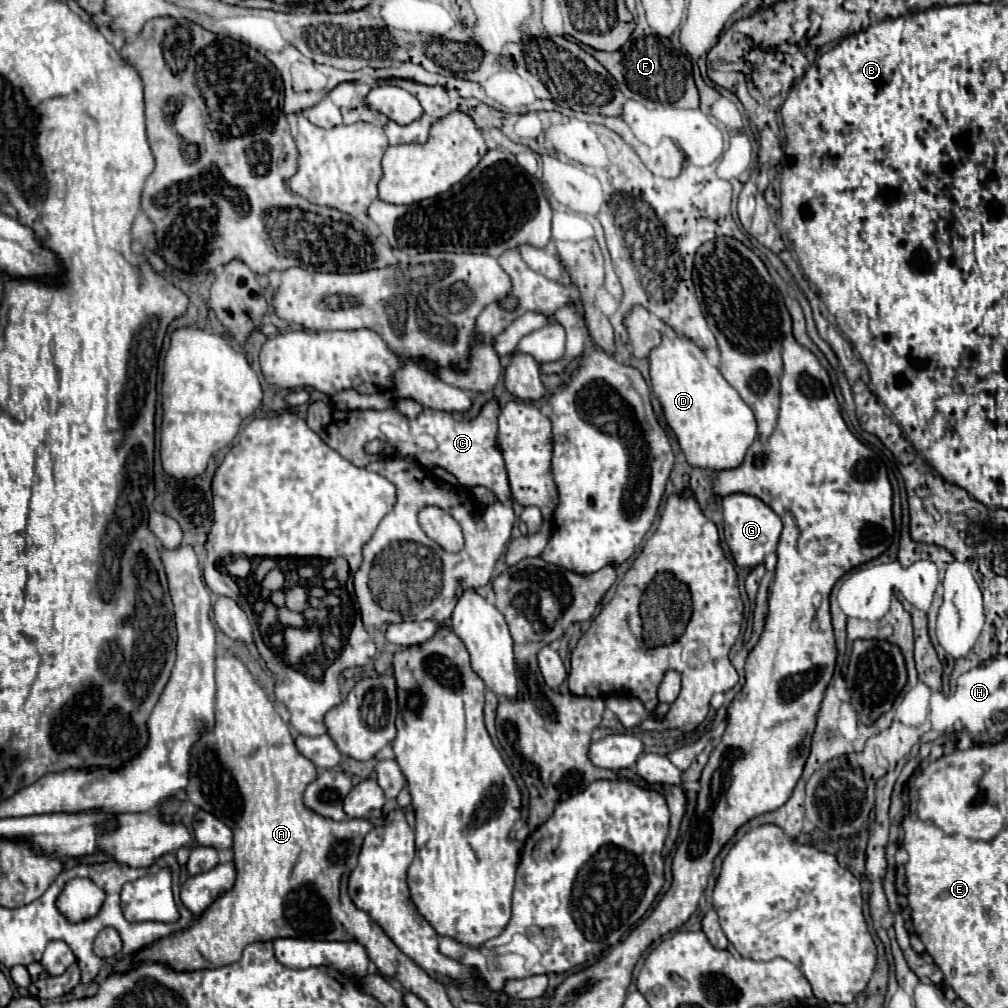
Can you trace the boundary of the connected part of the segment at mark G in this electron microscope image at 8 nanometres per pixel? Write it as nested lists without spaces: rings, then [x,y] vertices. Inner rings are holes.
[[[733,493],[723,499],[723,519],[725,519],[725,537],[739,567],[757,567],[763,559],[773,553],[779,545],[779,535],[783,529],[781,517],[773,513],[769,505],[761,499],[745,493]]]

